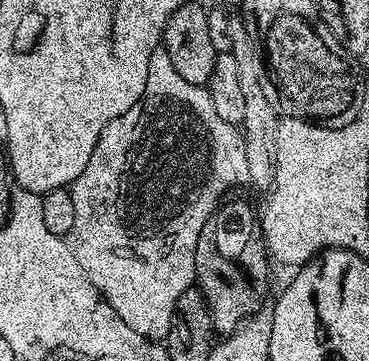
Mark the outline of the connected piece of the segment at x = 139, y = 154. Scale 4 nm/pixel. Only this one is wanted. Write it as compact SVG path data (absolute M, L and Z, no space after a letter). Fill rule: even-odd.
M157 50L153 58L149 58L149 78L145 78L145 90L141 98L133 106L129 106L129 110L125 110L121 118L113 118L113 122L109 122L109 126L101 130L101 138L97 138L97 146L93 146L93 154L89 154L89 163L86 164L85 170L81 170L78 178L69 185L73 198L73 230L69 243L77 258L77 266L81 266L81 270L98 290L99 295L109 302L109 306L113 306L113 310L117 310L125 326L137 330L137 334L141 334L149 341L162 341L171 329L177 298L181 298L181 294L185 294L185 290L195 284L195 251L197 238L201 238L201 226L205 226L211 213L228 195L227 184L247 183L247 159L240 129L217 115L217 110L213 110L211 93L204 85L185 82L185 78L177 74L173 62L169 62L169 54Z

